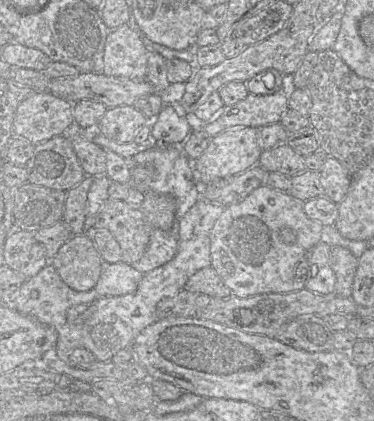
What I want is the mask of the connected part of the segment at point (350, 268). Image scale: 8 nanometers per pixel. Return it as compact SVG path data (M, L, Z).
M331 246L330 264L336 277L334 295L351 297L358 259L341 246Z

